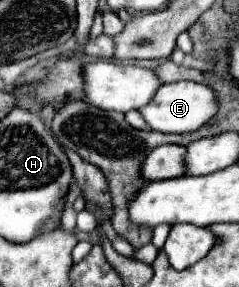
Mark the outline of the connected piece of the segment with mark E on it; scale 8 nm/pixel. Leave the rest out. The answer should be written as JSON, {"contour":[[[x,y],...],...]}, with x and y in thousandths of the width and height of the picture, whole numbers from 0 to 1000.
{"contour":[[[736,282],[736,289],[695,289],[661,303],[644,345],[577,380],[603,422],[619,429],[619,449],[669,456],[669,463],[803,463],[837,449],[862,415],[904,401],[904,331],[879,317],[870,296],[812,289],[812,282]]]}

